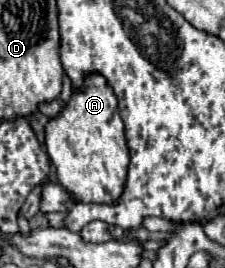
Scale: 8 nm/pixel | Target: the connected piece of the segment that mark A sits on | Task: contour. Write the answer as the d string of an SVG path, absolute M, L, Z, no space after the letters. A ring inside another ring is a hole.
M100 73L84 77L80 89L72 91L58 117L46 123L46 151L58 169L60 183L82 203L114 203L126 181L130 163L118 99Z

